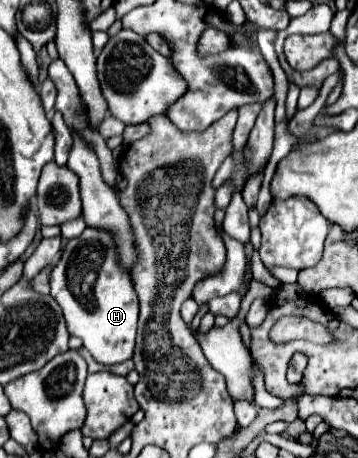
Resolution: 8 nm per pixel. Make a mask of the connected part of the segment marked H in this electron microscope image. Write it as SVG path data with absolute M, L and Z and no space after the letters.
M87 227L79 237L69 239L61 259L49 273L51 297L63 309L67 329L83 341L83 347L101 365L117 365L133 357L139 301L131 277L117 265L117 243L111 231Z

